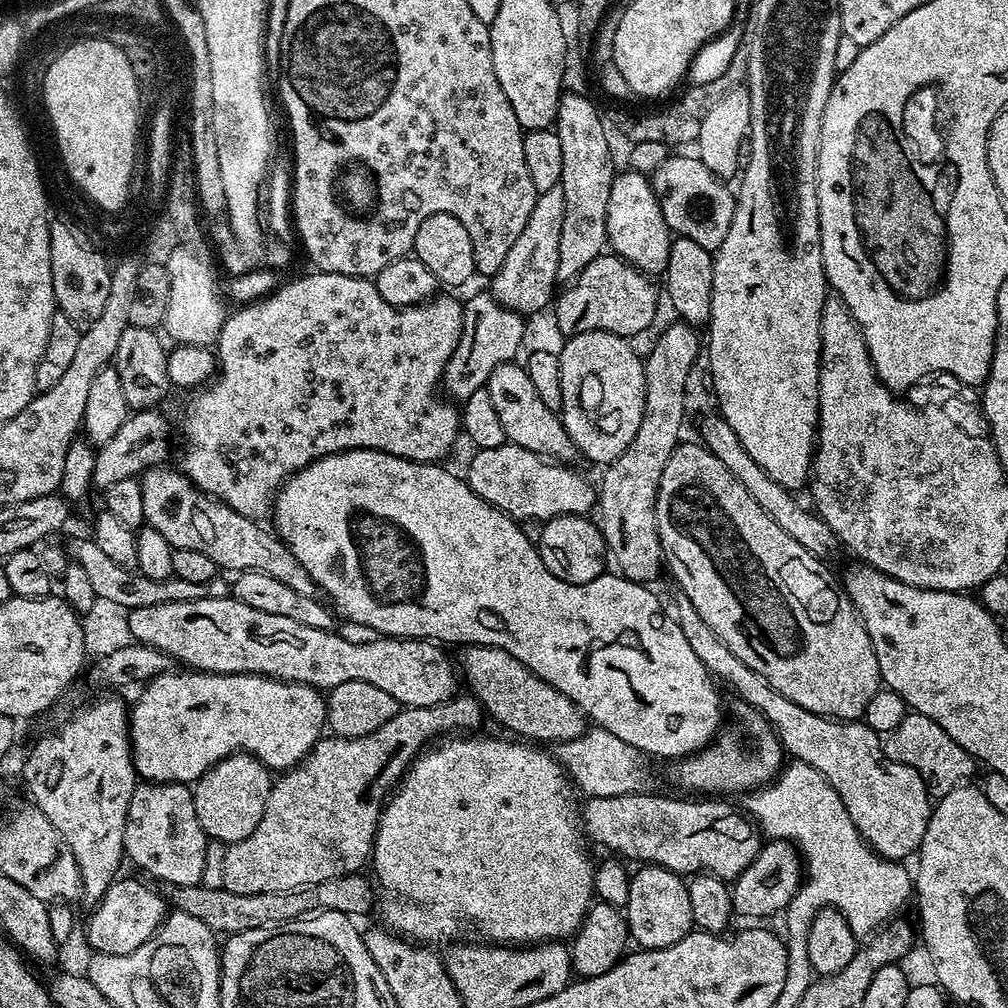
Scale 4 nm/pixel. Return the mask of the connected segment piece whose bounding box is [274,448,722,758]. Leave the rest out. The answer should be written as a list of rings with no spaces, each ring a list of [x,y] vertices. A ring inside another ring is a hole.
[[[355,448],[349,452],[324,456],[298,470],[280,485],[280,491],[276,493],[274,501],[275,535],[279,536],[284,545],[292,551],[294,558],[306,570],[306,574],[310,574],[317,589],[332,599],[331,607],[339,619],[341,616],[352,624],[373,628],[376,631],[373,633],[384,638],[430,640],[444,646],[485,644],[491,648],[506,650],[506,654],[518,658],[518,662],[525,664],[538,678],[566,694],[566,698],[574,701],[595,727],[605,728],[610,734],[614,734],[614,738],[622,738],[622,742],[634,746],[649,757],[691,756],[708,747],[722,728],[720,696],[716,693],[717,681],[698,658],[698,654],[694,654],[690,642],[686,642],[686,637],[682,635],[679,624],[669,613],[668,616],[664,613],[664,608],[660,605],[659,598],[651,592],[651,587],[648,584],[636,584],[619,574],[605,574],[594,578],[594,582],[585,584],[562,582],[562,578],[546,570],[546,562],[542,562],[539,547],[534,543],[533,537],[531,540],[520,529],[523,527],[517,521],[495,508],[490,502],[478,498],[478,494],[470,490],[467,479],[460,477],[459,480],[454,473],[440,467],[444,466],[439,463],[420,464],[416,460],[398,458],[394,454],[369,448]]]

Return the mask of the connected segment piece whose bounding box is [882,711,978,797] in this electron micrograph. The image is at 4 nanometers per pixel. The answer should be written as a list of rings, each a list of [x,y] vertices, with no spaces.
[[[909,711],[908,716],[902,718],[902,722],[898,722],[898,726],[894,726],[894,730],[883,737],[882,747],[894,762],[918,770],[929,793],[937,797],[945,796],[958,785],[971,781],[976,768],[978,769],[977,761],[973,760],[972,755],[962,750],[962,746],[958,746],[958,742],[954,742],[954,738],[950,738],[950,734],[942,730],[942,726],[938,726],[938,722],[913,711]]]

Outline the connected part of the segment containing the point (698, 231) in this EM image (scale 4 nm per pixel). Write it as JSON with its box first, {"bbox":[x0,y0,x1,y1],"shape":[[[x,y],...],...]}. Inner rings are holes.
{"bbox":[650,155,736,250],"shape":[[[669,155],[668,160],[662,162],[662,166],[650,173],[650,179],[669,232],[690,238],[690,242],[698,242],[698,246],[709,250],[722,246],[726,234],[730,234],[736,197],[733,189],[728,189],[724,185],[727,183],[701,162],[699,155]]]}

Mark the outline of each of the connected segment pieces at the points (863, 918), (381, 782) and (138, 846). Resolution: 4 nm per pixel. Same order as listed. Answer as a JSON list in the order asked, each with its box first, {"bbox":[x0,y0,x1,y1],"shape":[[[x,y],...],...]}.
[{"bbox":[747,759,914,986],"shape":[[[797,759],[785,763],[773,783],[756,789],[747,800],[747,815],[755,821],[761,833],[772,840],[795,844],[806,865],[806,879],[784,909],[782,919],[788,927],[786,982],[789,986],[807,986],[814,979],[810,958],[807,957],[807,934],[820,911],[836,908],[845,916],[857,938],[867,938],[903,913],[900,911],[904,903],[913,899],[914,880],[903,863],[885,860],[869,848],[858,834],[854,822],[850,822],[850,814],[846,814],[842,798],[838,798],[830,782],[826,782],[814,766],[806,766]]]},{"bbox":[220,695,485,894],"shape":[[[453,695],[451,700],[429,708],[401,707],[399,714],[390,718],[386,726],[378,726],[378,730],[365,736],[342,738],[329,735],[322,738],[300,763],[281,771],[273,779],[266,806],[262,810],[262,820],[254,826],[254,832],[248,838],[242,838],[242,842],[227,845],[225,852],[228,853],[220,868],[224,875],[222,886],[234,894],[262,894],[274,890],[294,890],[314,882],[326,882],[326,878],[359,873],[363,869],[360,867],[363,864],[365,867],[372,855],[372,843],[376,841],[376,828],[380,824],[386,797],[411,768],[413,760],[437,737],[471,733],[479,729],[476,727],[480,719],[485,719],[484,707],[475,696],[460,695]]]},{"bbox":[124,783,210,886],"shape":[[[137,783],[130,798],[124,831],[124,855],[129,861],[132,859],[142,871],[149,872],[156,880],[161,880],[164,886],[190,886],[203,881],[204,867],[208,864],[208,847],[210,841],[198,822],[192,788],[189,785]]]}]

